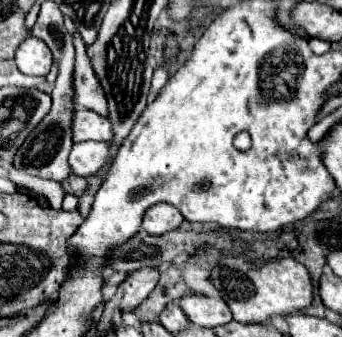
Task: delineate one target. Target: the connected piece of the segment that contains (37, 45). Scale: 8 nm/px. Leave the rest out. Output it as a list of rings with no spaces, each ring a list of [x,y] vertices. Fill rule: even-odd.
[[[28,36],[16,50],[16,64],[18,70],[28,76],[48,76],[52,68],[50,48],[42,40]]]

